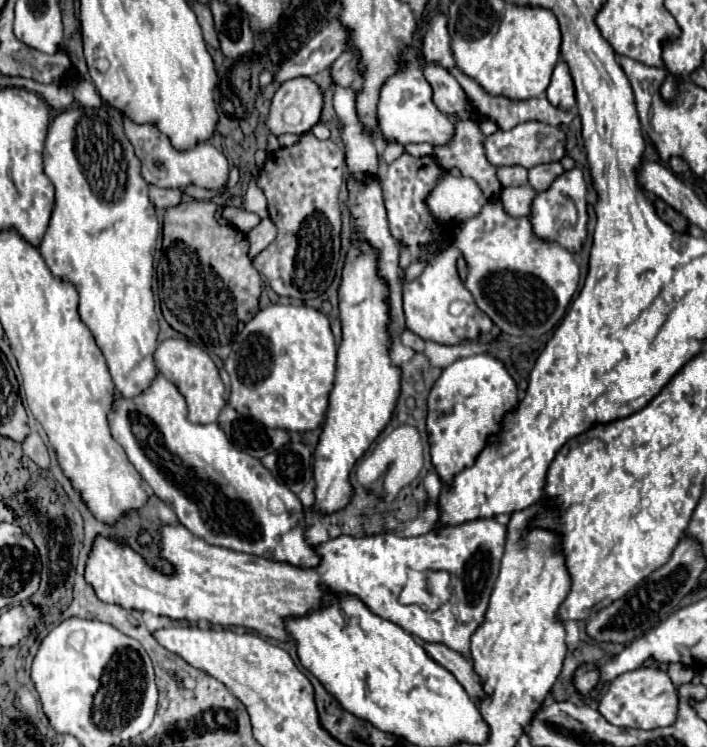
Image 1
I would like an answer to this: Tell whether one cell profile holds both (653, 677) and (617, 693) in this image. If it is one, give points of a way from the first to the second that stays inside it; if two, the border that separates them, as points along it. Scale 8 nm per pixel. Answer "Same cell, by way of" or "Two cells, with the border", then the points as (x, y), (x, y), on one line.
Same cell, by way of (648, 676), (626, 679)

